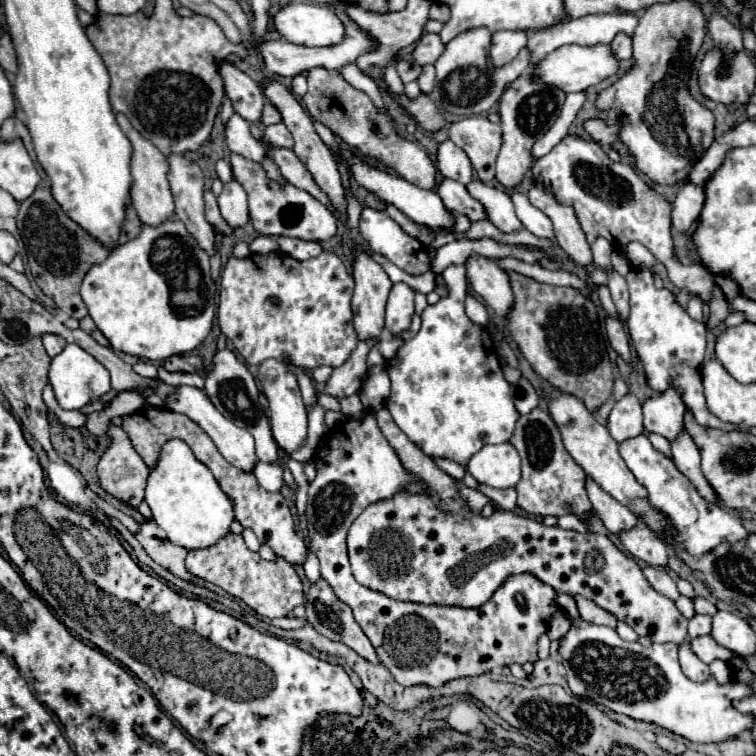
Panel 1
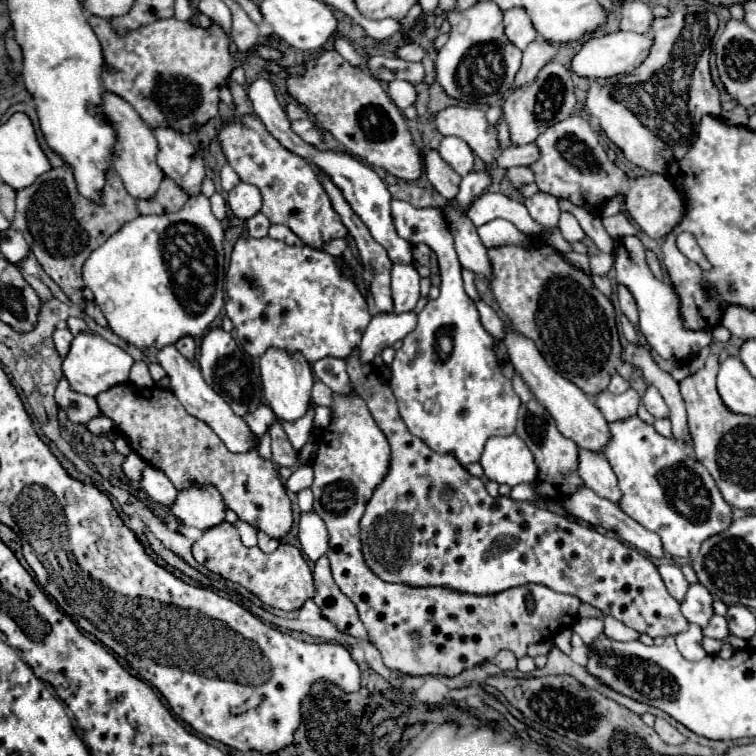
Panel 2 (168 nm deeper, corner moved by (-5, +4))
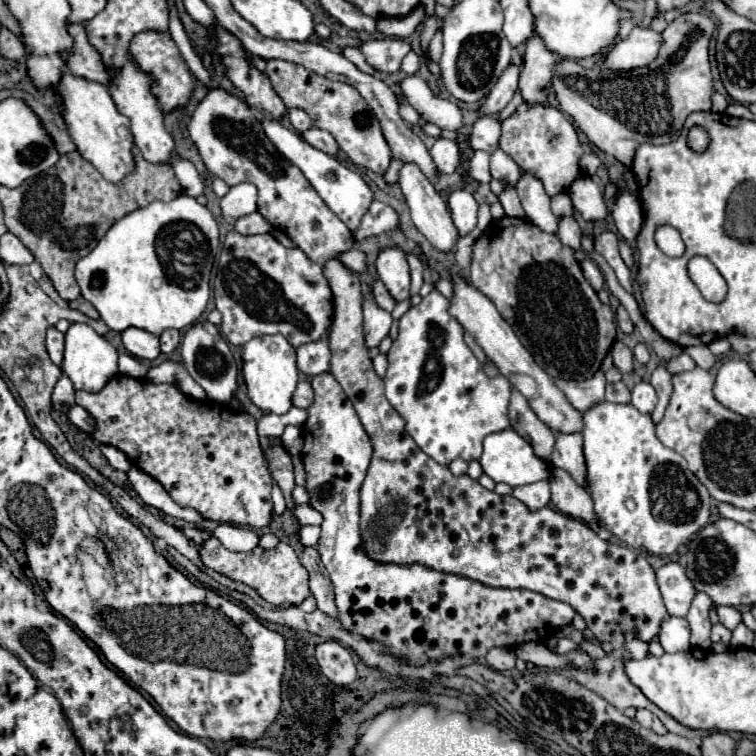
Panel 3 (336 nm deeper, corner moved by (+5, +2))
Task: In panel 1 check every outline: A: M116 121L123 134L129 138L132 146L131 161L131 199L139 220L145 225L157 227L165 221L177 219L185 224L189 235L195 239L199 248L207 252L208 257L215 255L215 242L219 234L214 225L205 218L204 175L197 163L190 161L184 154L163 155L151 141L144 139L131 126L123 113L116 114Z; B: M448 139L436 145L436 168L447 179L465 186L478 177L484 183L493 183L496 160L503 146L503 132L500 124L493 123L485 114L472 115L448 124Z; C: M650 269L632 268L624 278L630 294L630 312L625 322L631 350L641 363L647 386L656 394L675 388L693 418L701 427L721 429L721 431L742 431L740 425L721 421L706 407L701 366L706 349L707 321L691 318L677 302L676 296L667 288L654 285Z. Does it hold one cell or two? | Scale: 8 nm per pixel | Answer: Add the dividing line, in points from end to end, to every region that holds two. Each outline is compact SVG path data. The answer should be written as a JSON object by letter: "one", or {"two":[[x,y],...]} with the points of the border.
{"A":{"two":[[168,158],[166,160],[169,167],[167,180],[174,201],[174,214],[176,218]]},"B":{"two":[[449,140],[454,142],[467,155],[475,176]]},"C":"one"}

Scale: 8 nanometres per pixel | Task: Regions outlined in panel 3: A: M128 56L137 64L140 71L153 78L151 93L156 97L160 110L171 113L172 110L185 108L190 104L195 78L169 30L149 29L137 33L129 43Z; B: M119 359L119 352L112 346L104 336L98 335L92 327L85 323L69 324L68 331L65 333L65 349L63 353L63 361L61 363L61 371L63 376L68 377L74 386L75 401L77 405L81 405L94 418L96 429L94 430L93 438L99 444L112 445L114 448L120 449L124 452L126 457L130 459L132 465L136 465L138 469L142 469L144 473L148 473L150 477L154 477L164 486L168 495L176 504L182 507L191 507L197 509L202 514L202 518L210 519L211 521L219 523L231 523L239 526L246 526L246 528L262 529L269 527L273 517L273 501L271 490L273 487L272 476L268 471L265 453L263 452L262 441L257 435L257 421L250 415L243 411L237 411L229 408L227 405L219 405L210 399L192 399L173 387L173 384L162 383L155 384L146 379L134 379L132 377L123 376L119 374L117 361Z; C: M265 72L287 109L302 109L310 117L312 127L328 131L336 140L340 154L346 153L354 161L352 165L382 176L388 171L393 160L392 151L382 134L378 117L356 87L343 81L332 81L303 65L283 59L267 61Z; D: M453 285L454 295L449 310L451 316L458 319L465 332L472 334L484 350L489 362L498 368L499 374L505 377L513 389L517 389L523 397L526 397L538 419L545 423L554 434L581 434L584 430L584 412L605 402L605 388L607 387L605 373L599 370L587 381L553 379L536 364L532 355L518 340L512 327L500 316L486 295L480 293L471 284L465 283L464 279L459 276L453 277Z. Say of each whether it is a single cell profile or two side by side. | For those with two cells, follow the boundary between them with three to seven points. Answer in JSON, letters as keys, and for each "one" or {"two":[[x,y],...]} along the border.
{"A":"one","B":{"two":[[118,374],[95,392],[75,392]]},"C":"one","D":{"two":[[555,380],[555,384],[565,394],[567,400],[582,414]]}}

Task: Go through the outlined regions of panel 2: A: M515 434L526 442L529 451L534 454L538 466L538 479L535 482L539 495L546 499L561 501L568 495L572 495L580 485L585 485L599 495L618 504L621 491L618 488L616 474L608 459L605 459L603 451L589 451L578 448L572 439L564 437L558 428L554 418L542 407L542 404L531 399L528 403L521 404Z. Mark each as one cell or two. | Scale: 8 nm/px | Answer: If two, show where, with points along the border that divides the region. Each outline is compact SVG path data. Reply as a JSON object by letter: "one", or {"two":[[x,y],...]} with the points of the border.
{"A":{"two":[[578,448],[577,473],[583,484]]}}

